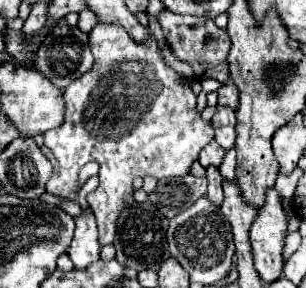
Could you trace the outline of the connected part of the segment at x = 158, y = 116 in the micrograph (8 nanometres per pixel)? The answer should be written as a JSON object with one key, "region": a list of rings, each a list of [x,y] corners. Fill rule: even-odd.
{"region":[[[97,24],[89,32],[89,44],[95,56],[93,68],[77,78],[73,84],[69,84],[69,88],[65,88],[65,122],[59,128],[43,134],[45,146],[51,148],[57,160],[57,170],[47,182],[47,192],[67,200],[77,200],[81,188],[79,170],[91,160],[99,162],[101,184],[95,192],[89,194],[89,206],[96,218],[99,242],[101,246],[105,246],[114,241],[115,224],[121,210],[127,206],[127,200],[131,198],[133,178],[145,174],[151,174],[155,178],[185,176],[191,162],[195,162],[199,152],[213,140],[213,128],[197,114],[197,98],[191,88],[187,84],[179,84],[179,74],[163,64],[155,38],[151,38],[147,44],[139,44],[127,34],[127,30],[123,30],[123,26]]]}

